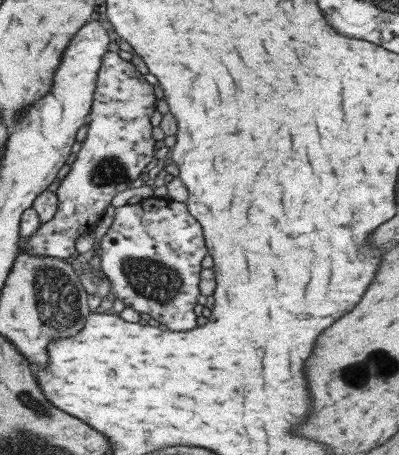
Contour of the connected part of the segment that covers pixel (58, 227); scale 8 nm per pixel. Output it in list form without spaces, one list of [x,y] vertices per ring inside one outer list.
[[[107,52],[102,57],[101,68],[97,72],[96,87],[92,94],[89,123],[87,133],[81,142],[81,147],[75,160],[70,164],[67,175],[60,180],[60,184],[54,192],[57,197],[57,210],[47,221],[40,223],[34,230],[35,233],[25,243],[24,253],[38,257],[51,257],[62,261],[69,260],[77,254],[73,244],[79,234],[87,234],[93,231],[99,216],[109,206],[111,198],[127,188],[139,183],[143,179],[143,173],[154,161],[155,140],[151,137],[150,116],[156,111],[155,94],[152,86],[145,81],[132,63],[121,60],[115,52]]]

